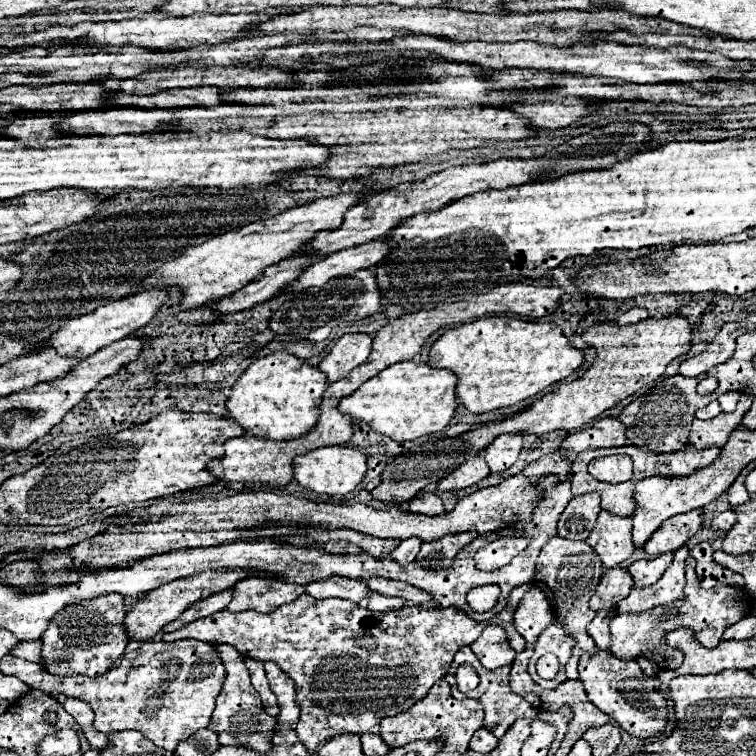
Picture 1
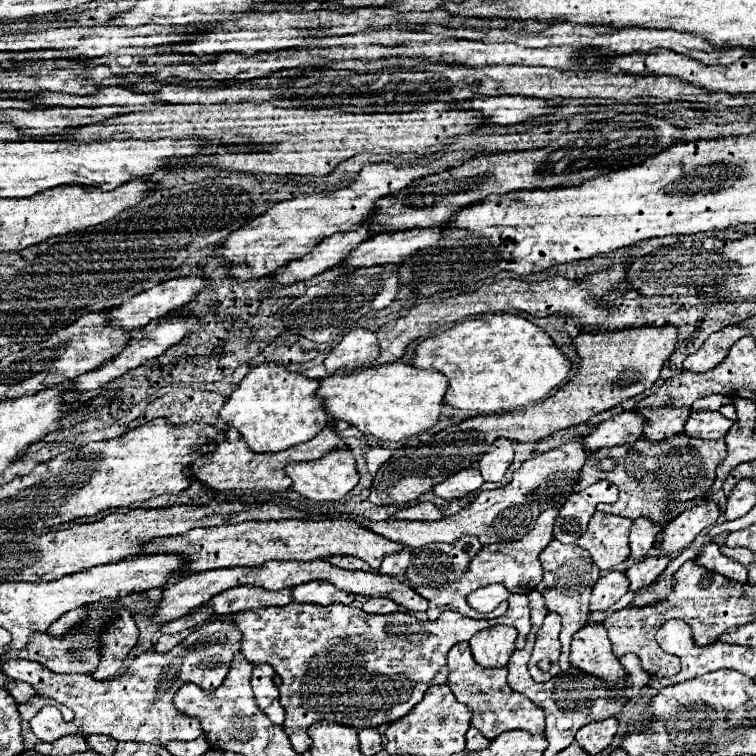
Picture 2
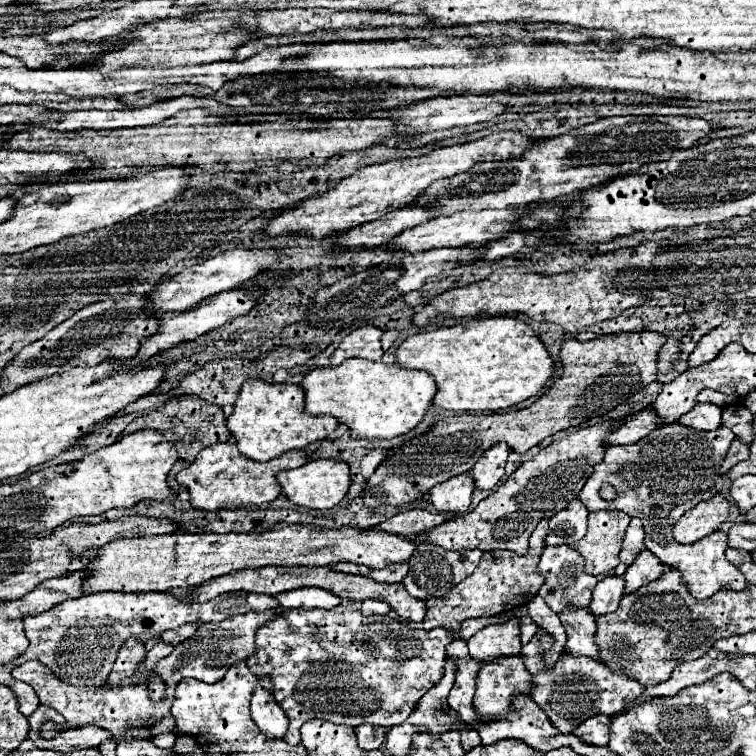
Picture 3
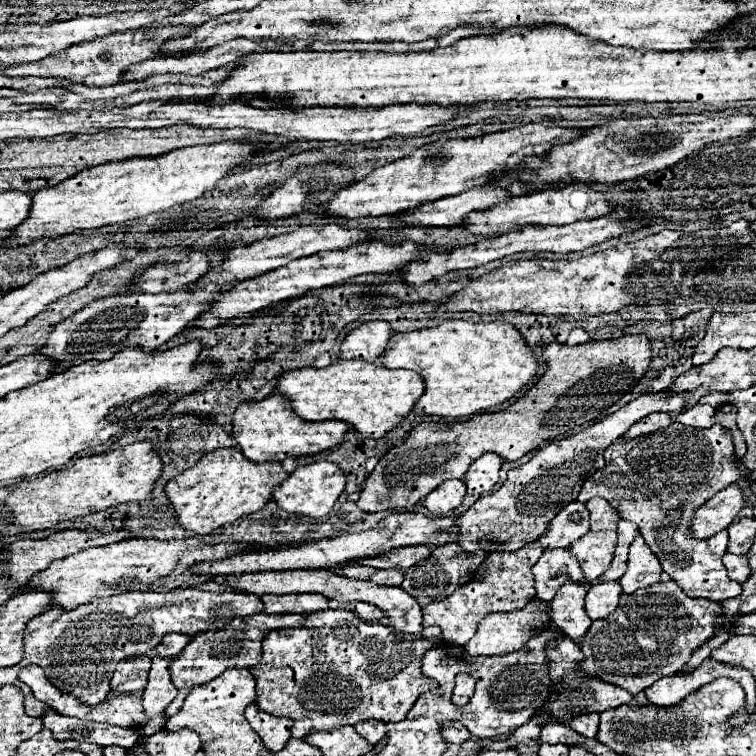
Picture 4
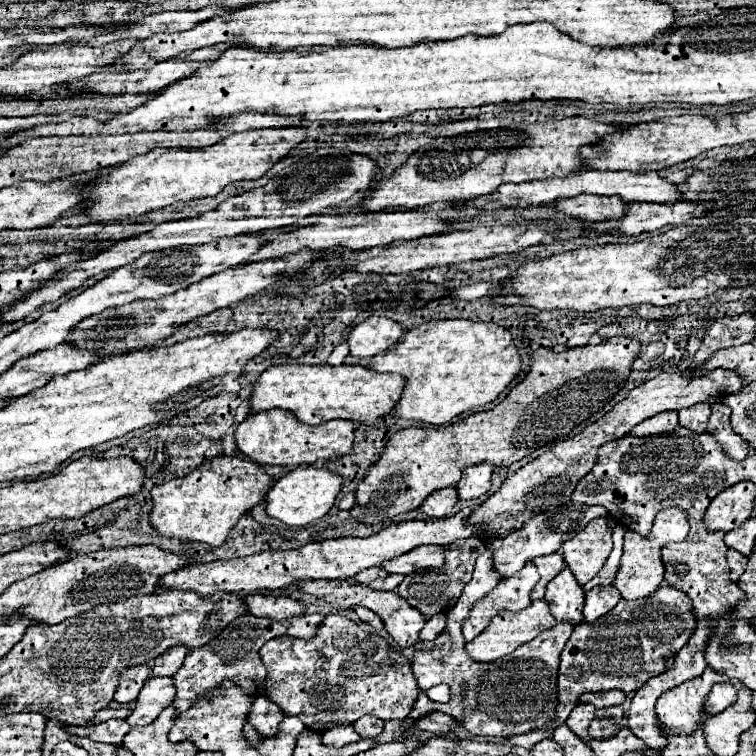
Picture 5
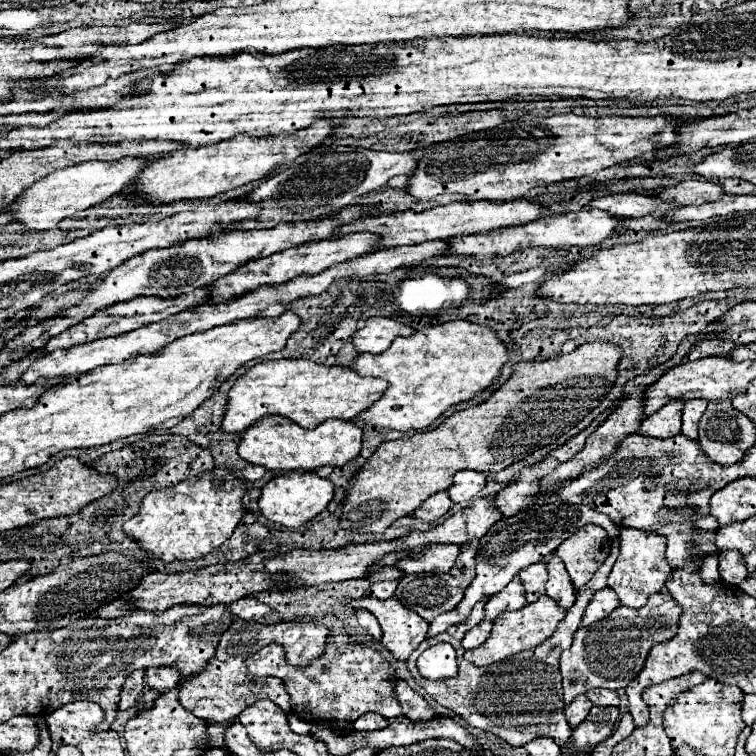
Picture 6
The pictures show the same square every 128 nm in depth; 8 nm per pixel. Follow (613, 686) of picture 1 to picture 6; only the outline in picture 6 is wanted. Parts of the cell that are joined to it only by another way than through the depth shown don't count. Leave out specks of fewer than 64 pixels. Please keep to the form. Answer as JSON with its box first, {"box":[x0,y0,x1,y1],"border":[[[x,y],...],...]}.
{"box":[546,554,576,610],"border":[[[554,554],[546,560],[548,564],[548,582],[546,582],[546,594],[554,598],[556,602],[562,602],[562,608],[568,610],[576,602],[576,588],[564,568],[564,562]]]}

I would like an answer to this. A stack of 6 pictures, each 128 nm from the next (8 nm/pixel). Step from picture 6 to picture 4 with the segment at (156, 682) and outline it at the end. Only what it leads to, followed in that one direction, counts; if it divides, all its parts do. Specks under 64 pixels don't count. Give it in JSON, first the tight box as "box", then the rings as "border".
{"box":[158,634,190,658],"border":[[[168,634],[164,636],[164,640],[158,644],[158,654],[160,656],[168,656],[168,658],[174,658],[178,656],[184,646],[190,642],[190,636],[184,636],[184,634]]]}

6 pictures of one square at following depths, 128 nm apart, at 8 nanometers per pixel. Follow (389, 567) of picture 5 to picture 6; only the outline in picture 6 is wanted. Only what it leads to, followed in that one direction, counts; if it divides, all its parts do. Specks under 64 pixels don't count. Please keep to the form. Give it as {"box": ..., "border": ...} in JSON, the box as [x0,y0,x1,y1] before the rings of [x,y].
{"box":[394,544,460,574],"border":[[[432,544],[422,548],[422,556],[400,560],[400,564],[394,564],[402,574],[418,574],[418,572],[448,572],[456,556],[460,552],[460,546],[456,544]]]}

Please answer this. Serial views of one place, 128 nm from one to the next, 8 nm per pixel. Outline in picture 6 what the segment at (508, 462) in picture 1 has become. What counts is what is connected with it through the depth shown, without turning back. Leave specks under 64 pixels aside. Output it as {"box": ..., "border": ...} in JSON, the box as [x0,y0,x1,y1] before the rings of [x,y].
{"box":[448,470,486,504],"border":[[[460,470],[454,476],[454,484],[448,490],[448,494],[454,504],[464,504],[464,502],[472,500],[484,486],[486,486],[486,476],[482,472]]]}

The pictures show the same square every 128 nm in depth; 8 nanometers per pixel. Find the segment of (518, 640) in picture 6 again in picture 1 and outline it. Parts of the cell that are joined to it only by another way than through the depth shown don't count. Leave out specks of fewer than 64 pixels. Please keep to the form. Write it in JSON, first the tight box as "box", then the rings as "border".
{"box":[470,626,516,670],"border":[[[486,626],[480,638],[470,648],[488,670],[500,668],[504,664],[512,664],[516,656],[516,652],[506,642],[504,628],[500,626]]]}

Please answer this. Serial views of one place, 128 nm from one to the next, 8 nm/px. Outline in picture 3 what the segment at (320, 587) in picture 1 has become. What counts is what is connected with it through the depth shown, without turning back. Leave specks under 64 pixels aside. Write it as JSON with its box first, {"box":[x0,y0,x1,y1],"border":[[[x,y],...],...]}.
{"box":[276,588,344,610],"border":[[[296,588],[296,590],[288,590],[276,596],[280,600],[282,608],[298,608],[298,610],[310,610],[310,608],[336,608],[340,606],[344,600],[340,596],[334,596],[328,590],[322,588]]]}

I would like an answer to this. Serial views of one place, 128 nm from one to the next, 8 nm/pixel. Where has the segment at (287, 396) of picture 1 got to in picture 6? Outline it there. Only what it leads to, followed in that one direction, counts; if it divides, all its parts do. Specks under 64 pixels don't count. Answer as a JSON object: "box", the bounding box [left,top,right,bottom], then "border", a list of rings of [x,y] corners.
{"box":[238,416,362,470],"border":[[[266,416],[266,420],[244,430],[238,454],[246,462],[264,466],[266,470],[316,470],[320,466],[344,466],[358,456],[362,448],[362,430],[348,420],[328,420],[314,430],[306,430],[284,416]]]}

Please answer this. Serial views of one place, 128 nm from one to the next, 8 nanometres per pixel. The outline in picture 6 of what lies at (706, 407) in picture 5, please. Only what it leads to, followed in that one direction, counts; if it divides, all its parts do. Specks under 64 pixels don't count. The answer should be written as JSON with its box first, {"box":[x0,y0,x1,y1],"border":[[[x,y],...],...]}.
{"box":[682,400,706,440],"border":[[[688,400],[688,404],[684,404],[682,410],[682,434],[696,440],[698,436],[698,420],[700,414],[704,414],[706,408],[706,400]]]}

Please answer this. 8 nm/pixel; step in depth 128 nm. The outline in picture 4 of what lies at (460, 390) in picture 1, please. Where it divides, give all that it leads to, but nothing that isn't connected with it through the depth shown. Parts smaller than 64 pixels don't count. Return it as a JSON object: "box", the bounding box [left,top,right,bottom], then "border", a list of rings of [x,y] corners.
{"box":[384,320,538,420],"border":[[[444,320],[436,328],[424,328],[416,332],[394,334],[384,352],[386,368],[410,368],[424,378],[426,392],[414,406],[414,410],[424,414],[436,414],[444,420],[460,420],[468,418],[480,410],[488,410],[504,404],[514,398],[538,372],[538,360],[534,358],[530,346],[522,338],[522,334],[504,320],[496,322],[468,322],[468,320]]]}

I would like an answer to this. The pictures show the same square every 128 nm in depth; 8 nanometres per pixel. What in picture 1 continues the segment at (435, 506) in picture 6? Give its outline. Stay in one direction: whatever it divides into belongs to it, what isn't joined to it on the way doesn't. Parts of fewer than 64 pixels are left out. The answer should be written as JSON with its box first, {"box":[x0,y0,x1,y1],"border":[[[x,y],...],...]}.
{"box":[438,456,490,492],"border":[[[474,456],[474,458],[468,458],[464,464],[460,464],[460,468],[456,468],[448,478],[440,480],[438,490],[446,492],[446,490],[466,488],[466,486],[472,486],[472,484],[484,480],[488,474],[490,474],[488,464],[480,456]]]}

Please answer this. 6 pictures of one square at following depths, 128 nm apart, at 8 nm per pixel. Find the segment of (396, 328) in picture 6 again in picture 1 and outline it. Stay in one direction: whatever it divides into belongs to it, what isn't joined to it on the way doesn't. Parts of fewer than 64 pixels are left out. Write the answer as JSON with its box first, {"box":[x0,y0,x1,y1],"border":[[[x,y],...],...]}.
{"box":[318,334,372,382],"border":[[[344,334],[330,354],[318,364],[322,372],[326,372],[330,382],[344,378],[356,366],[368,360],[372,350],[372,338],[368,334]]]}

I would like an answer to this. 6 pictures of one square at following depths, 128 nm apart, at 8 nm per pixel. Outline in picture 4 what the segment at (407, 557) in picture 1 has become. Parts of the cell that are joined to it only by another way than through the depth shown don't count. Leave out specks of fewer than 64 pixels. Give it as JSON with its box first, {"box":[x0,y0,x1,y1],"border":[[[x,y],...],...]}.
{"box":[370,570,404,586],"border":[[[376,570],[376,574],[370,578],[374,584],[384,584],[384,586],[400,586],[404,580],[402,570]]]}

